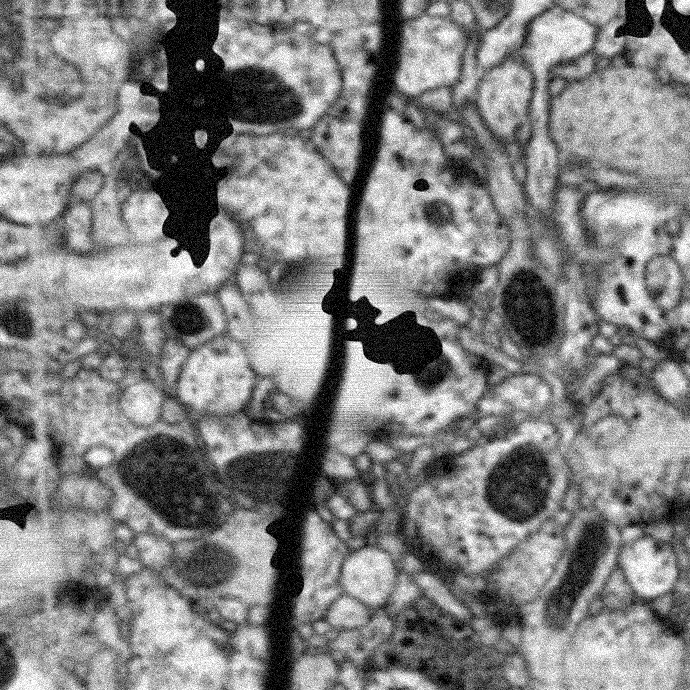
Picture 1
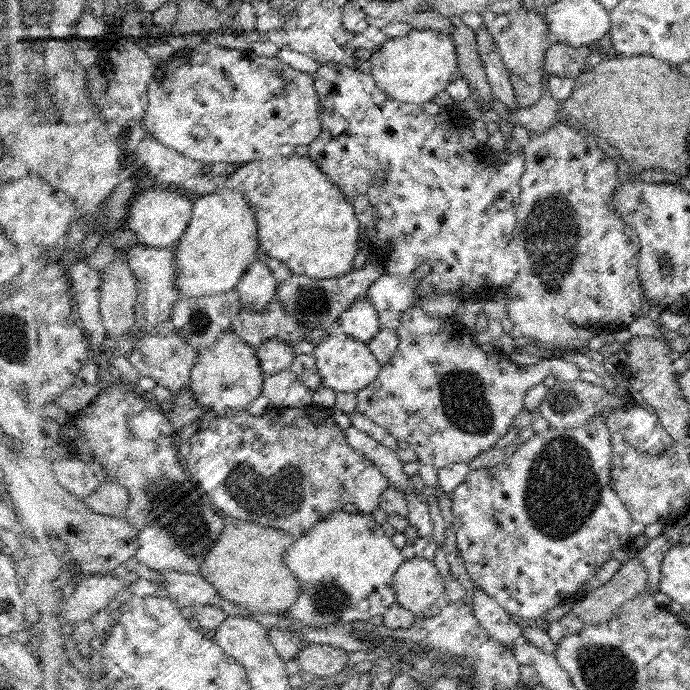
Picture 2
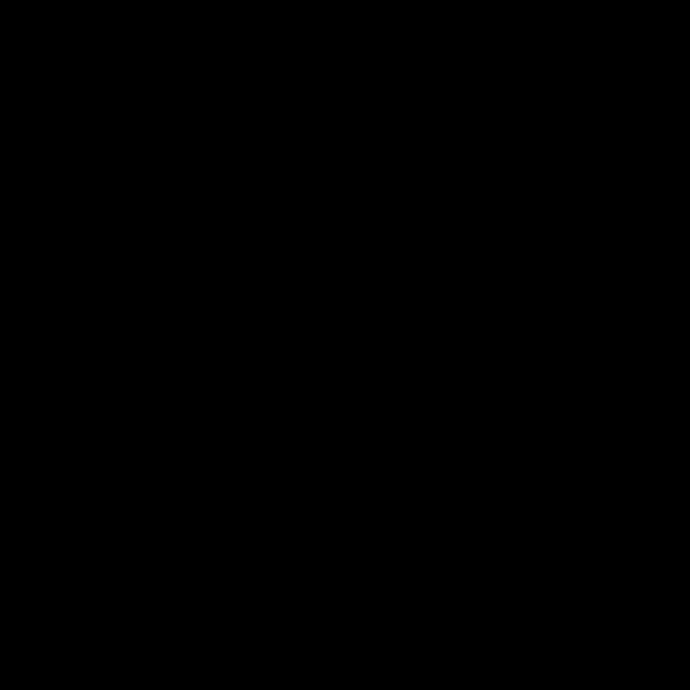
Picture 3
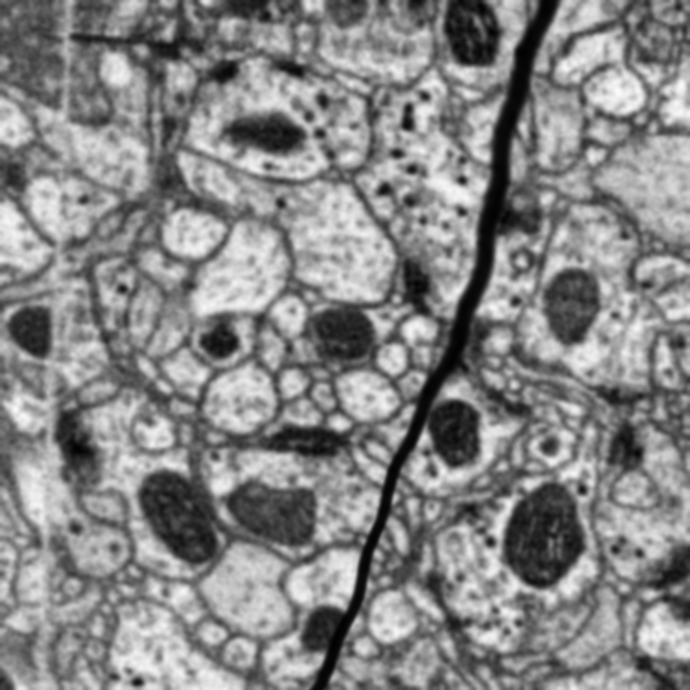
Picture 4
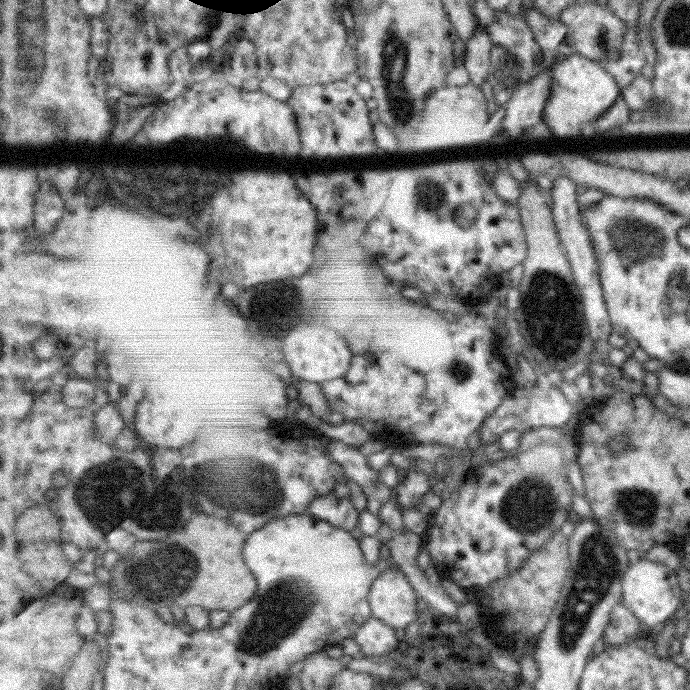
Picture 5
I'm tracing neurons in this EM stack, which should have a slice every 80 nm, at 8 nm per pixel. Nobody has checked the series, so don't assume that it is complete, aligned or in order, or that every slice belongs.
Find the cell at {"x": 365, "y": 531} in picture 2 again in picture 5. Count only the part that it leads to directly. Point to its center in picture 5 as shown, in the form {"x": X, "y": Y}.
{"x": 162, "y": 689}

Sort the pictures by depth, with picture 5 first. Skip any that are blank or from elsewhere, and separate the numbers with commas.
5, 1, 4, 2

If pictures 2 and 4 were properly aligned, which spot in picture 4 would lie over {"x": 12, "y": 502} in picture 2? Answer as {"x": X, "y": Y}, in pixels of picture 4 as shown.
{"x": 17, "y": 494}

